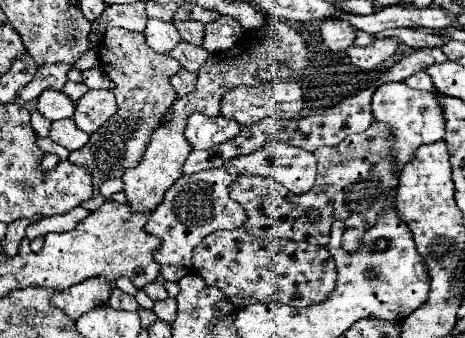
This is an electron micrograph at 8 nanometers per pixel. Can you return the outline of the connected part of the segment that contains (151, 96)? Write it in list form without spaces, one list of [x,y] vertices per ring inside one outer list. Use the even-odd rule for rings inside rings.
[[[110,27],[104,33],[104,39],[98,49],[98,57],[102,71],[114,83],[112,93],[116,95],[118,111],[96,133],[90,135],[88,143],[82,149],[72,151],[68,157],[70,163],[84,167],[92,175],[94,187],[100,187],[108,179],[122,177],[128,167],[138,165],[150,141],[152,129],[160,125],[162,115],[176,99],[176,93],[170,85],[170,77],[178,73],[182,67],[170,55],[152,51],[146,45],[144,33],[128,31],[122,27]]]

